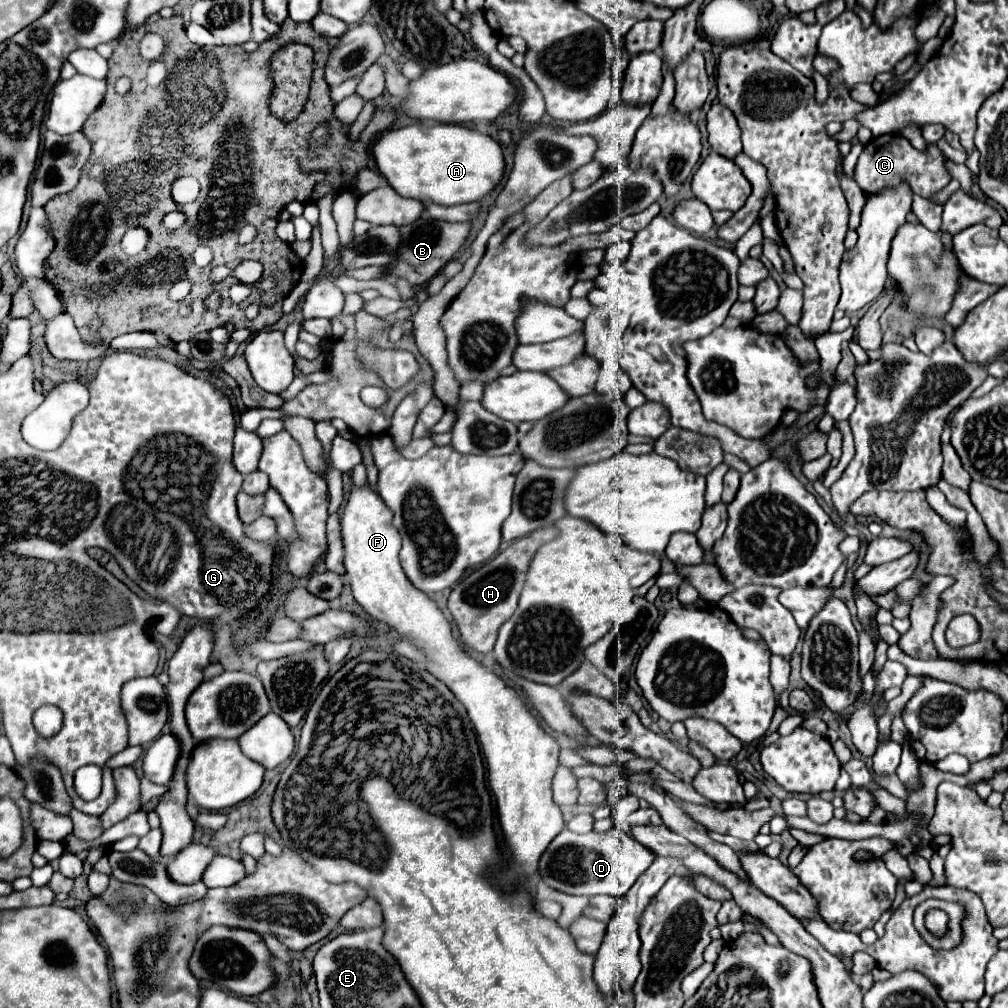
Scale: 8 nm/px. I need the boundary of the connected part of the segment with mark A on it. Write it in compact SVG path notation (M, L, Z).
M416 123L390 129L374 143L372 155L380 173L398 195L438 205L462 205L484 199L500 185L506 167L500 143L474 129L448 123Z

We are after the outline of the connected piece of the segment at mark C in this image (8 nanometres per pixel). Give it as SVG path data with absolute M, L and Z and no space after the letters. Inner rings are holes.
M898 133L874 137L862 151L856 169L854 169L854 181L860 185L862 191L876 193L888 187L896 187L898 183L908 183L910 189L920 197L932 197L936 191L940 191L948 181L950 175L944 167L944 155L936 145L928 145L926 153L916 151L910 141Z

